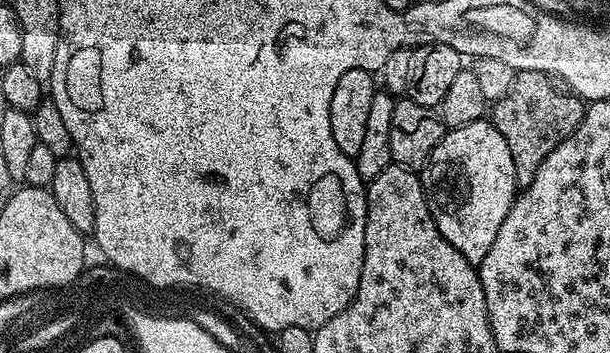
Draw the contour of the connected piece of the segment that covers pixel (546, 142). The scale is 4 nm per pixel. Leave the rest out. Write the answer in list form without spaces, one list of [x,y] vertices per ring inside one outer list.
[[[519,71],[512,89],[496,100],[492,107],[492,122],[512,153],[514,177],[519,188],[530,184],[530,178],[540,169],[544,157],[560,145],[580,125],[587,104],[573,93],[552,89],[550,76],[542,71]]]

